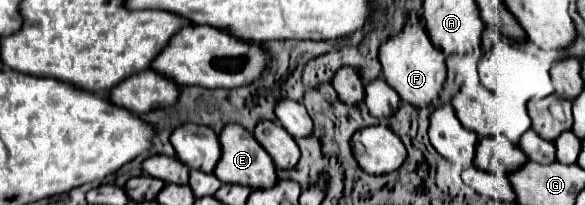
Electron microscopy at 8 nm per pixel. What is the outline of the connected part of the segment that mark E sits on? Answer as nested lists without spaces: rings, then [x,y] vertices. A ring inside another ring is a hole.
[[[232,123],[224,125],[224,129],[218,135],[218,141],[222,147],[222,155],[220,155],[220,163],[214,169],[214,175],[222,183],[240,183],[240,185],[248,185],[250,189],[268,189],[278,181],[272,157],[268,157],[264,147],[260,147],[254,135],[246,131],[242,125],[232,125]]]

